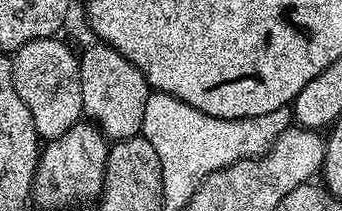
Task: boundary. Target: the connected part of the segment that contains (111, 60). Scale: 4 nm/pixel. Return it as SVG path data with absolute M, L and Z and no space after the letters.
M100 41L80 52L79 77L83 93L83 115L92 123L106 140L136 139L141 135L143 125L143 109L147 109L147 101L151 94L149 82L119 53L114 47L109 47Z

